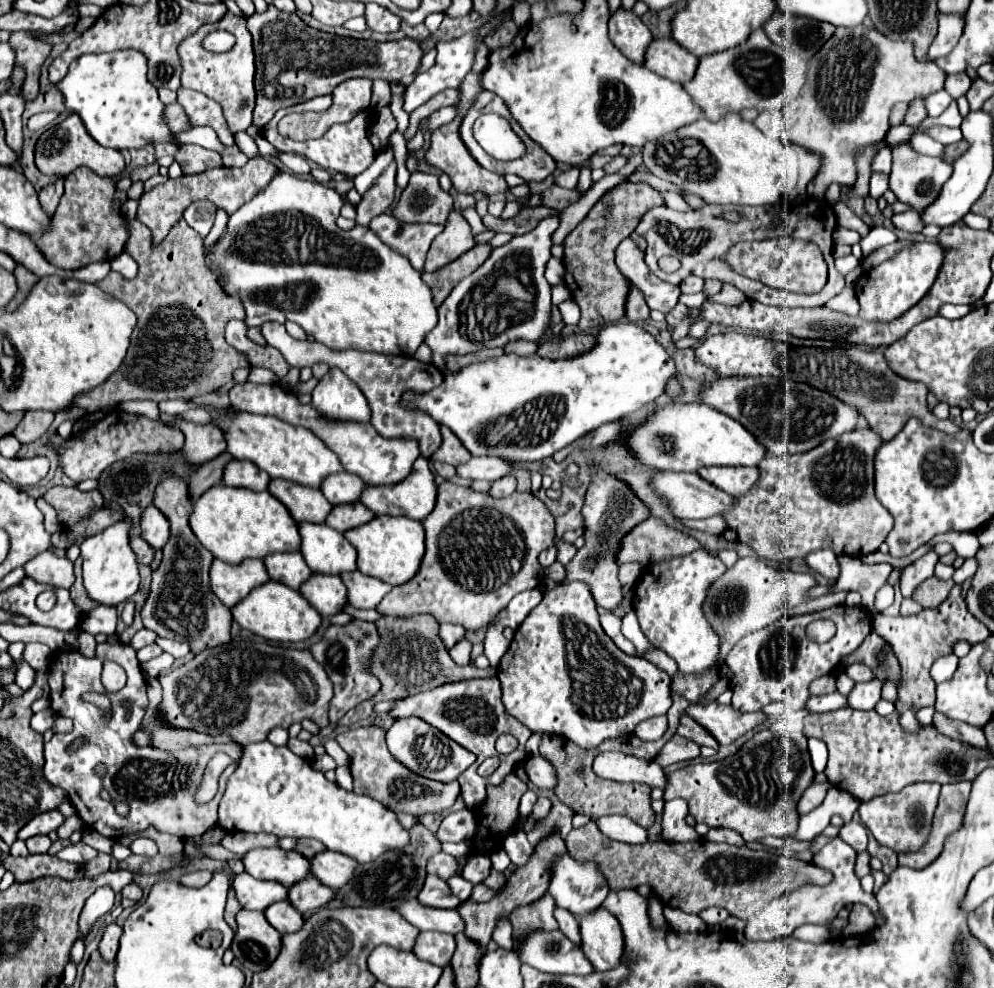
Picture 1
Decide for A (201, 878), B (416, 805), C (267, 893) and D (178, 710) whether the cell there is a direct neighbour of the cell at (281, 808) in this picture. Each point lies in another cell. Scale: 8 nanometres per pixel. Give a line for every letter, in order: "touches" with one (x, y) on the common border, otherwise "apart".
A: apart
B: touches (375, 799)
C: apart
D: touches (255, 742)

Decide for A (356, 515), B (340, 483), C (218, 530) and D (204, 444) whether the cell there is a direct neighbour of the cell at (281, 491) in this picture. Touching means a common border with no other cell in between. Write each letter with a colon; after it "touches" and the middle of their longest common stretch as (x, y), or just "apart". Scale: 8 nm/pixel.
A: touches (327, 514)
B: touches (324, 496)
C: touches (283, 505)
D: apart

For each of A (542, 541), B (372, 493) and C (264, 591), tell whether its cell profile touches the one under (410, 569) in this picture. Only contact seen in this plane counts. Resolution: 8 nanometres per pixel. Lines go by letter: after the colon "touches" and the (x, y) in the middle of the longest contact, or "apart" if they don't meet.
A: touches (420, 559)
B: touches (400, 515)
C: apart

